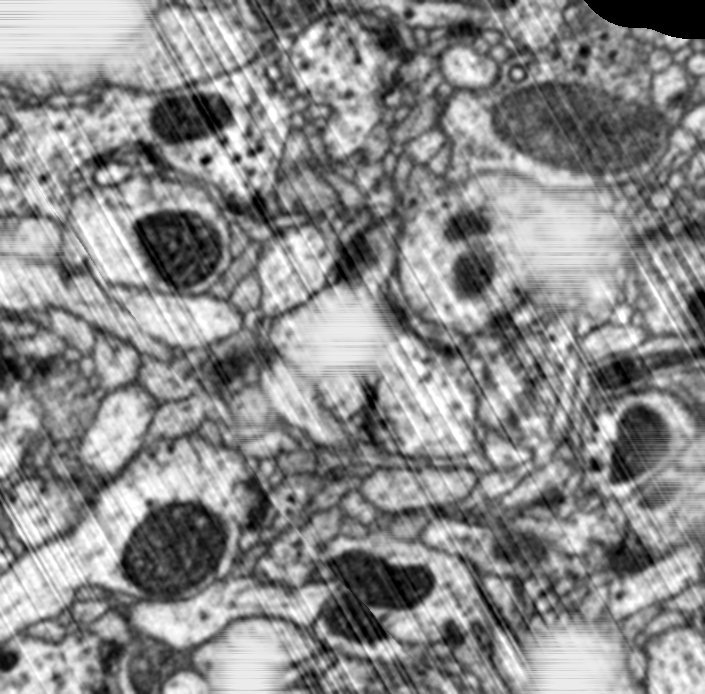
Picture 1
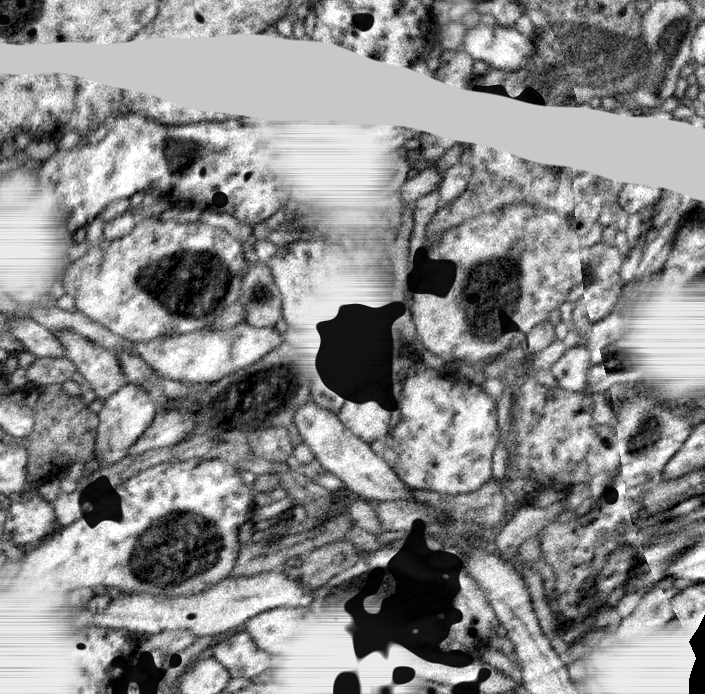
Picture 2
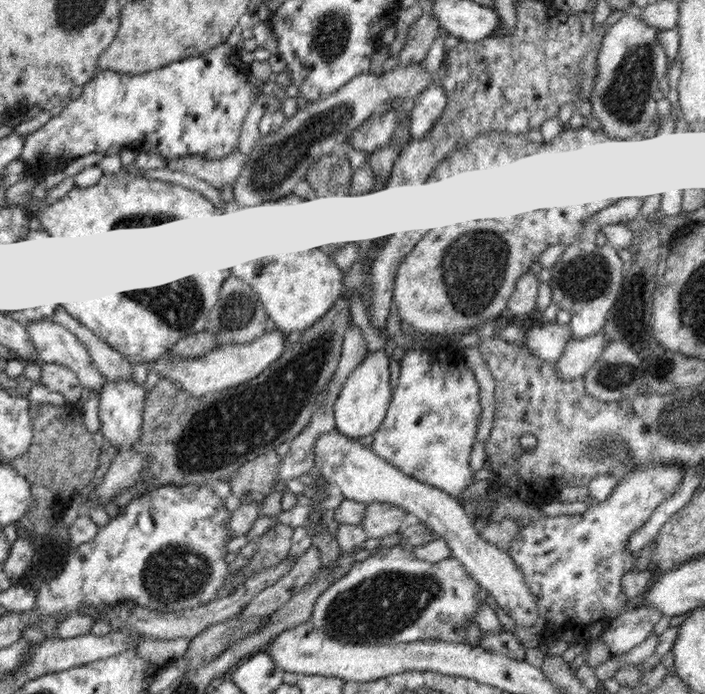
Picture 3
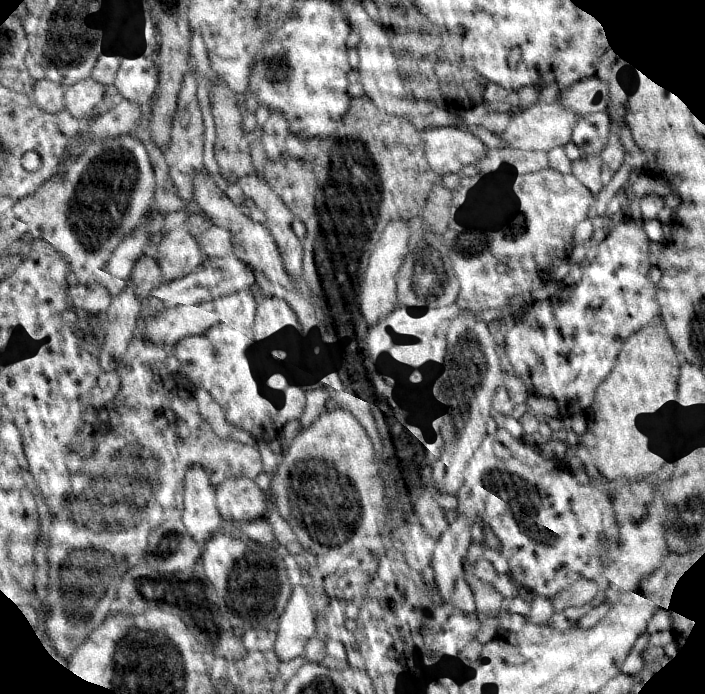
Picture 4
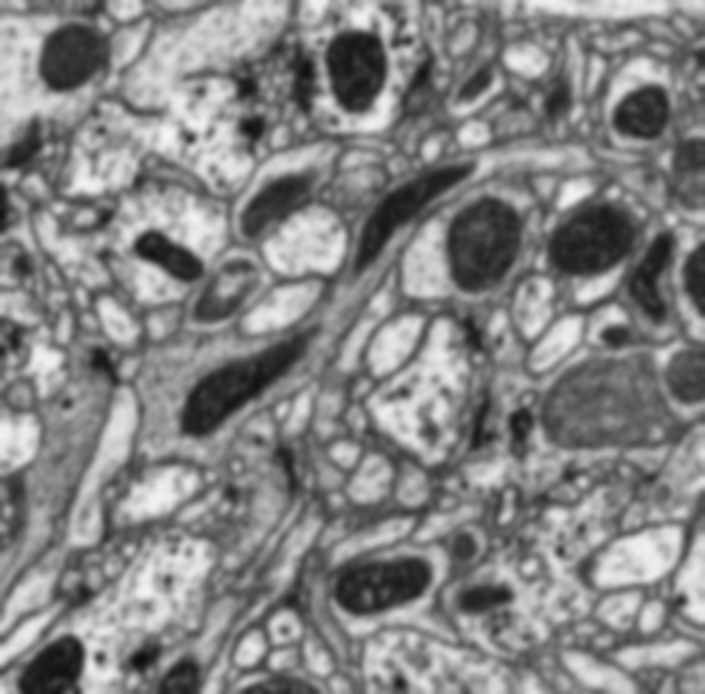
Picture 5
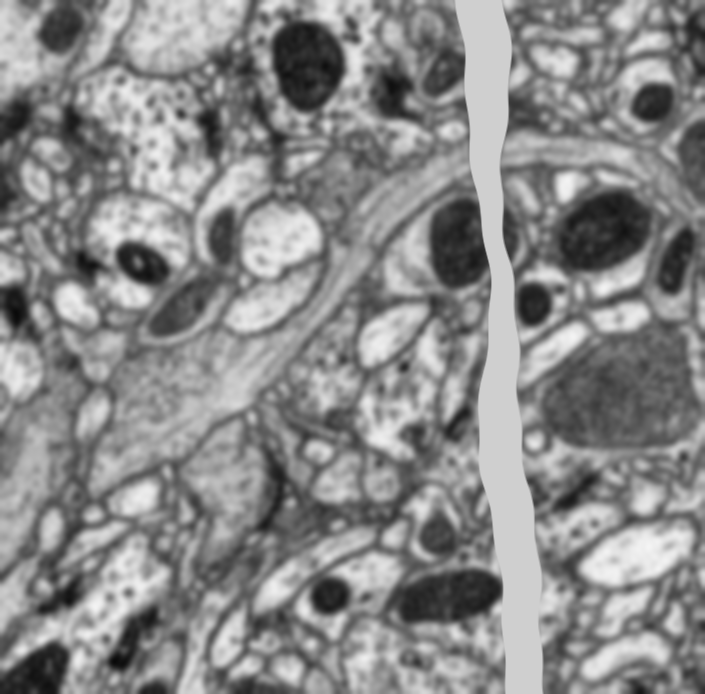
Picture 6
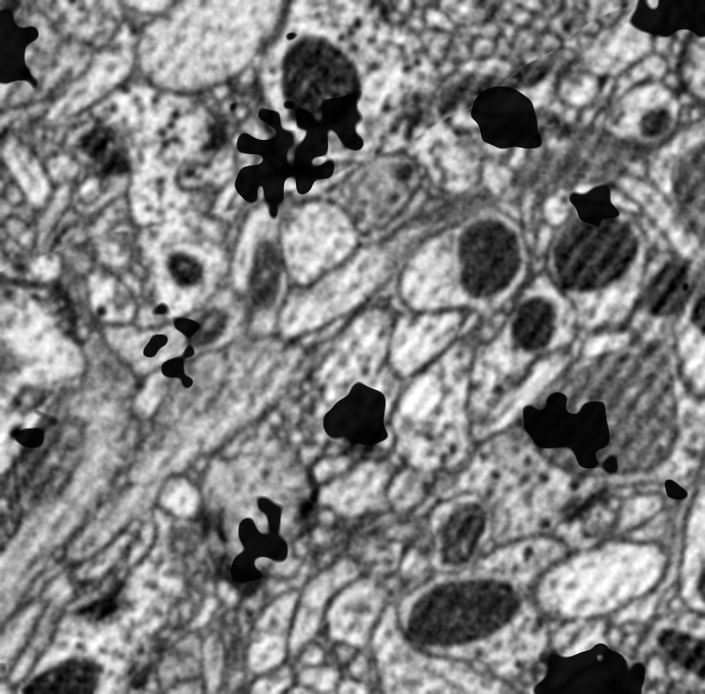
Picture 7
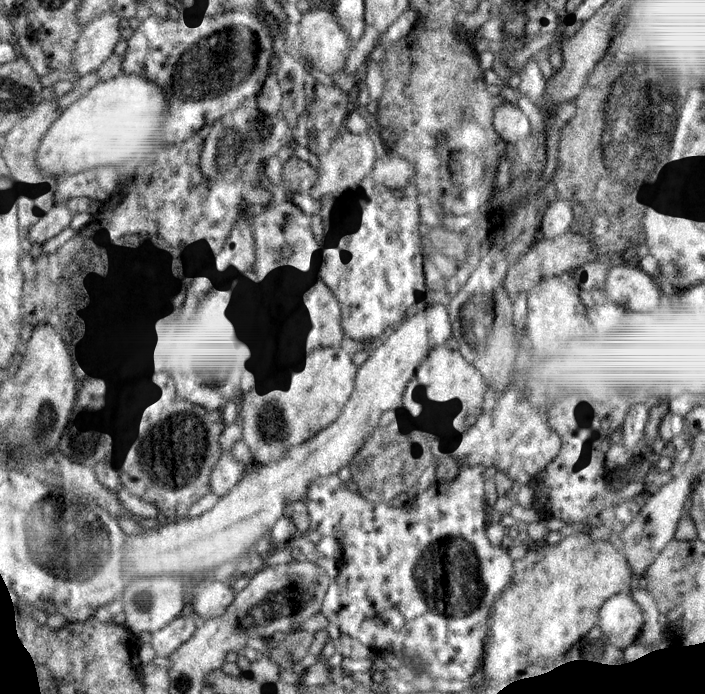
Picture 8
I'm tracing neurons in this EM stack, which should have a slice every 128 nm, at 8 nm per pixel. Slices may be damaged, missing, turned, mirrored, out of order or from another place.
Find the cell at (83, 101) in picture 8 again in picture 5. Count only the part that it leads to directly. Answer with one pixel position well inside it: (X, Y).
(642, 558)

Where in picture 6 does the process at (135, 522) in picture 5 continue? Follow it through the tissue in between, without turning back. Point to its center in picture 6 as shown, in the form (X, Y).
(143, 495)

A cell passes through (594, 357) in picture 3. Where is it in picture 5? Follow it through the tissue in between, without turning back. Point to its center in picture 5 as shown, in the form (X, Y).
(567, 333)

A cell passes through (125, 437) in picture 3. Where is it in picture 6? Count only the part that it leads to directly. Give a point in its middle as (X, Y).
(72, 304)

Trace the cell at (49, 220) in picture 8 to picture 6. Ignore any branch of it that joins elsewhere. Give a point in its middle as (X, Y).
(645, 499)

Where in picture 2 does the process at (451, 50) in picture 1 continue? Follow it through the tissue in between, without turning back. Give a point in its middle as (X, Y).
(507, 49)

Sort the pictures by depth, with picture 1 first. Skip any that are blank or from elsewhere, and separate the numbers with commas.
1, 2, 3, 4, 5, 6, 7, 8

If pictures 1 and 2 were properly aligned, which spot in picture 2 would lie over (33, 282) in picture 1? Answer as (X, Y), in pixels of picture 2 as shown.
(21, 318)

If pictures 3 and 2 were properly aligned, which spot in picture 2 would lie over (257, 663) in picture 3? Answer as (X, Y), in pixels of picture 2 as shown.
(250, 641)

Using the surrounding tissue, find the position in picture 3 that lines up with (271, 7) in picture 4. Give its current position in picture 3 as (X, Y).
(125, 616)

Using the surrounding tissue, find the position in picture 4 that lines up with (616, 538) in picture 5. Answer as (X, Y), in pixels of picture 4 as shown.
(11, 411)

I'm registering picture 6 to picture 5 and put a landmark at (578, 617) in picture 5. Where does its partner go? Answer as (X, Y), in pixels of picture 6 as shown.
(601, 607)

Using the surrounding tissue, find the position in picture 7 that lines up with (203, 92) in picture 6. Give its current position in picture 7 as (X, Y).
(214, 114)

